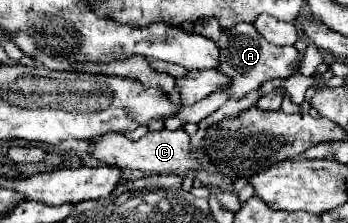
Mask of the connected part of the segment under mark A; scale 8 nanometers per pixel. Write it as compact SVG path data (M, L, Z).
M201 21L201 25L181 25L183 31L189 33L199 33L203 37L209 37L211 41L217 41L217 47L221 51L221 61L219 61L219 71L227 73L229 77L229 89L221 89L221 93L211 93L209 97L181 107L179 113L175 113L173 117L165 119L165 127L167 129L179 129L183 127L183 123L193 121L199 123L205 117L209 117L211 113L215 113L221 105L225 105L229 99L243 99L247 93L251 93L253 89L257 89L263 81L269 79L285 79L291 75L297 75L301 69L301 55L293 45L285 45L285 47L277 47L267 43L255 29L253 23L239 23L233 29L221 29L217 25L217 21Z

